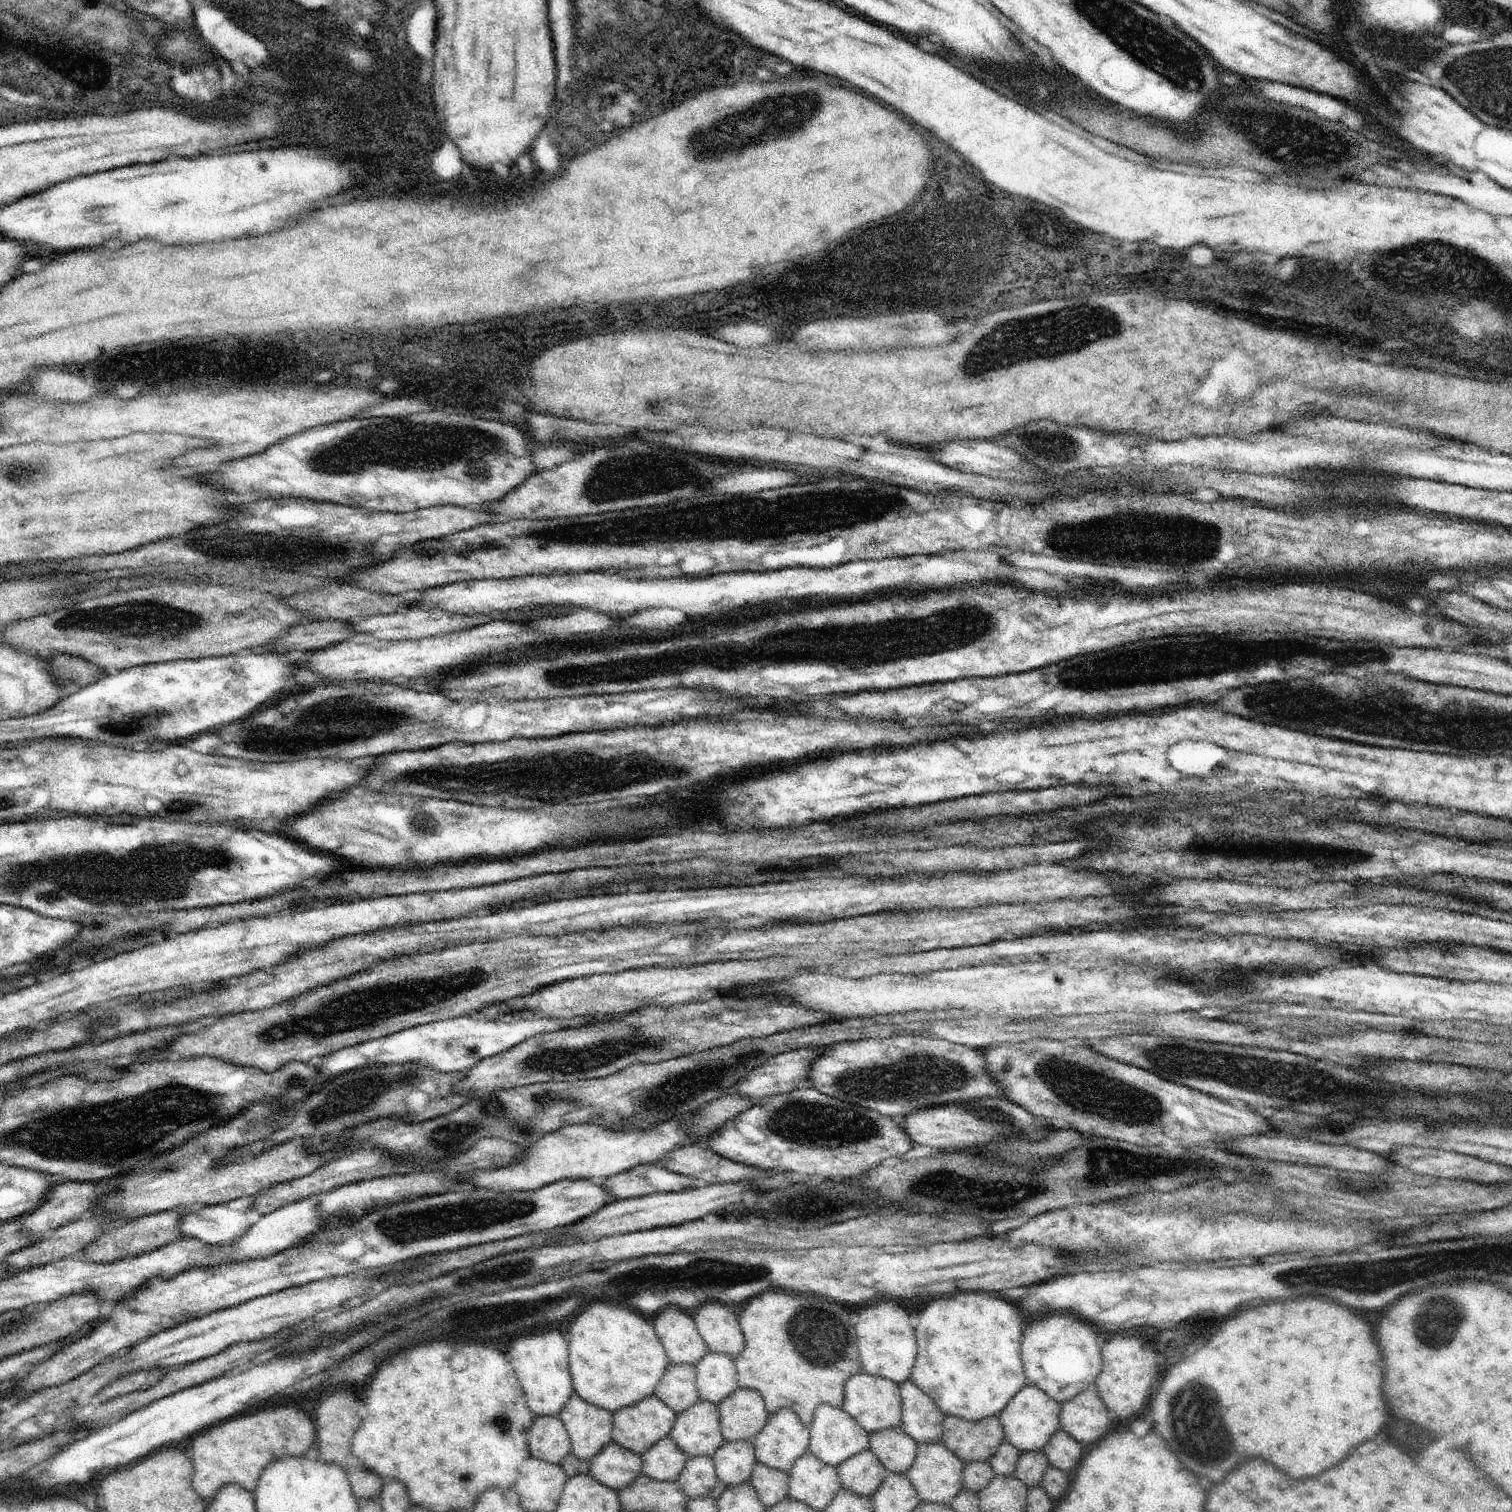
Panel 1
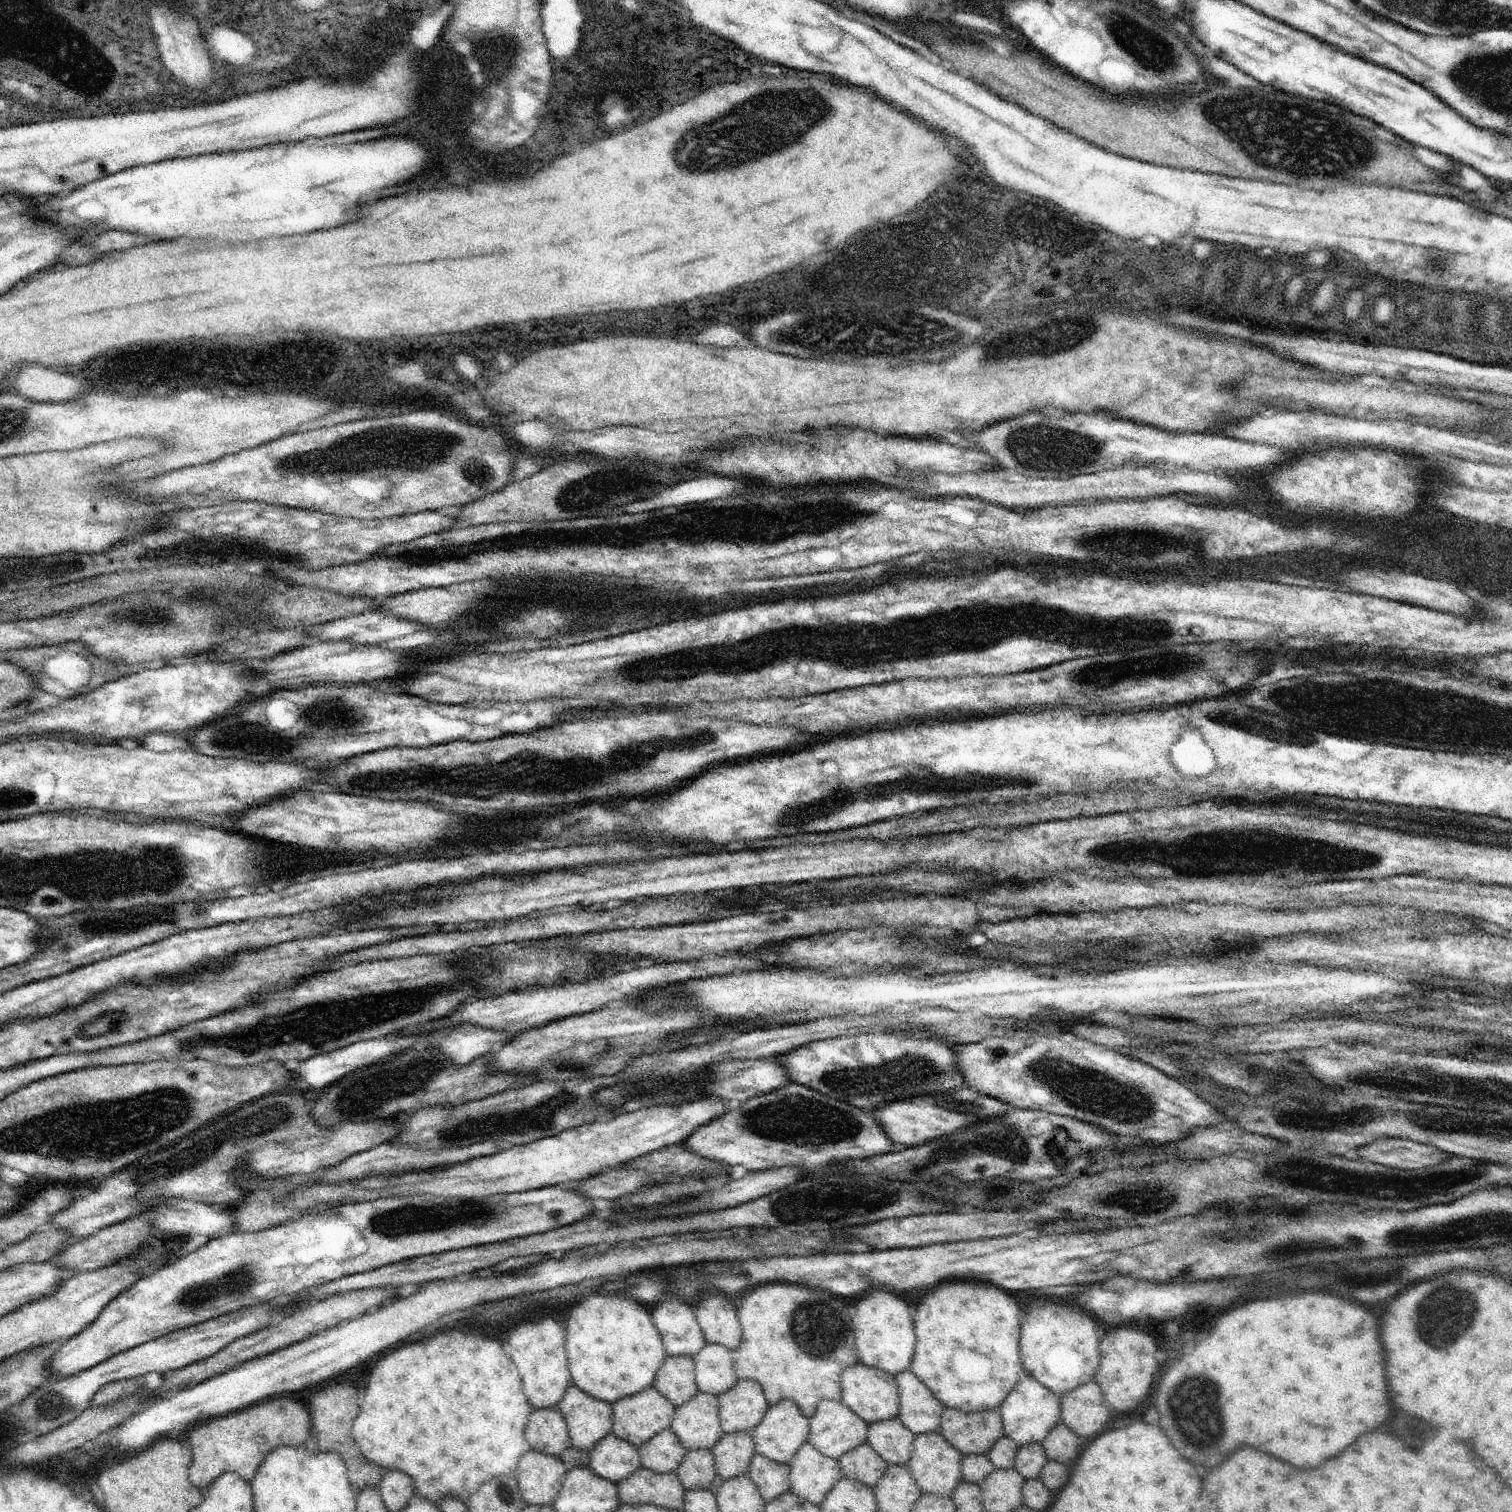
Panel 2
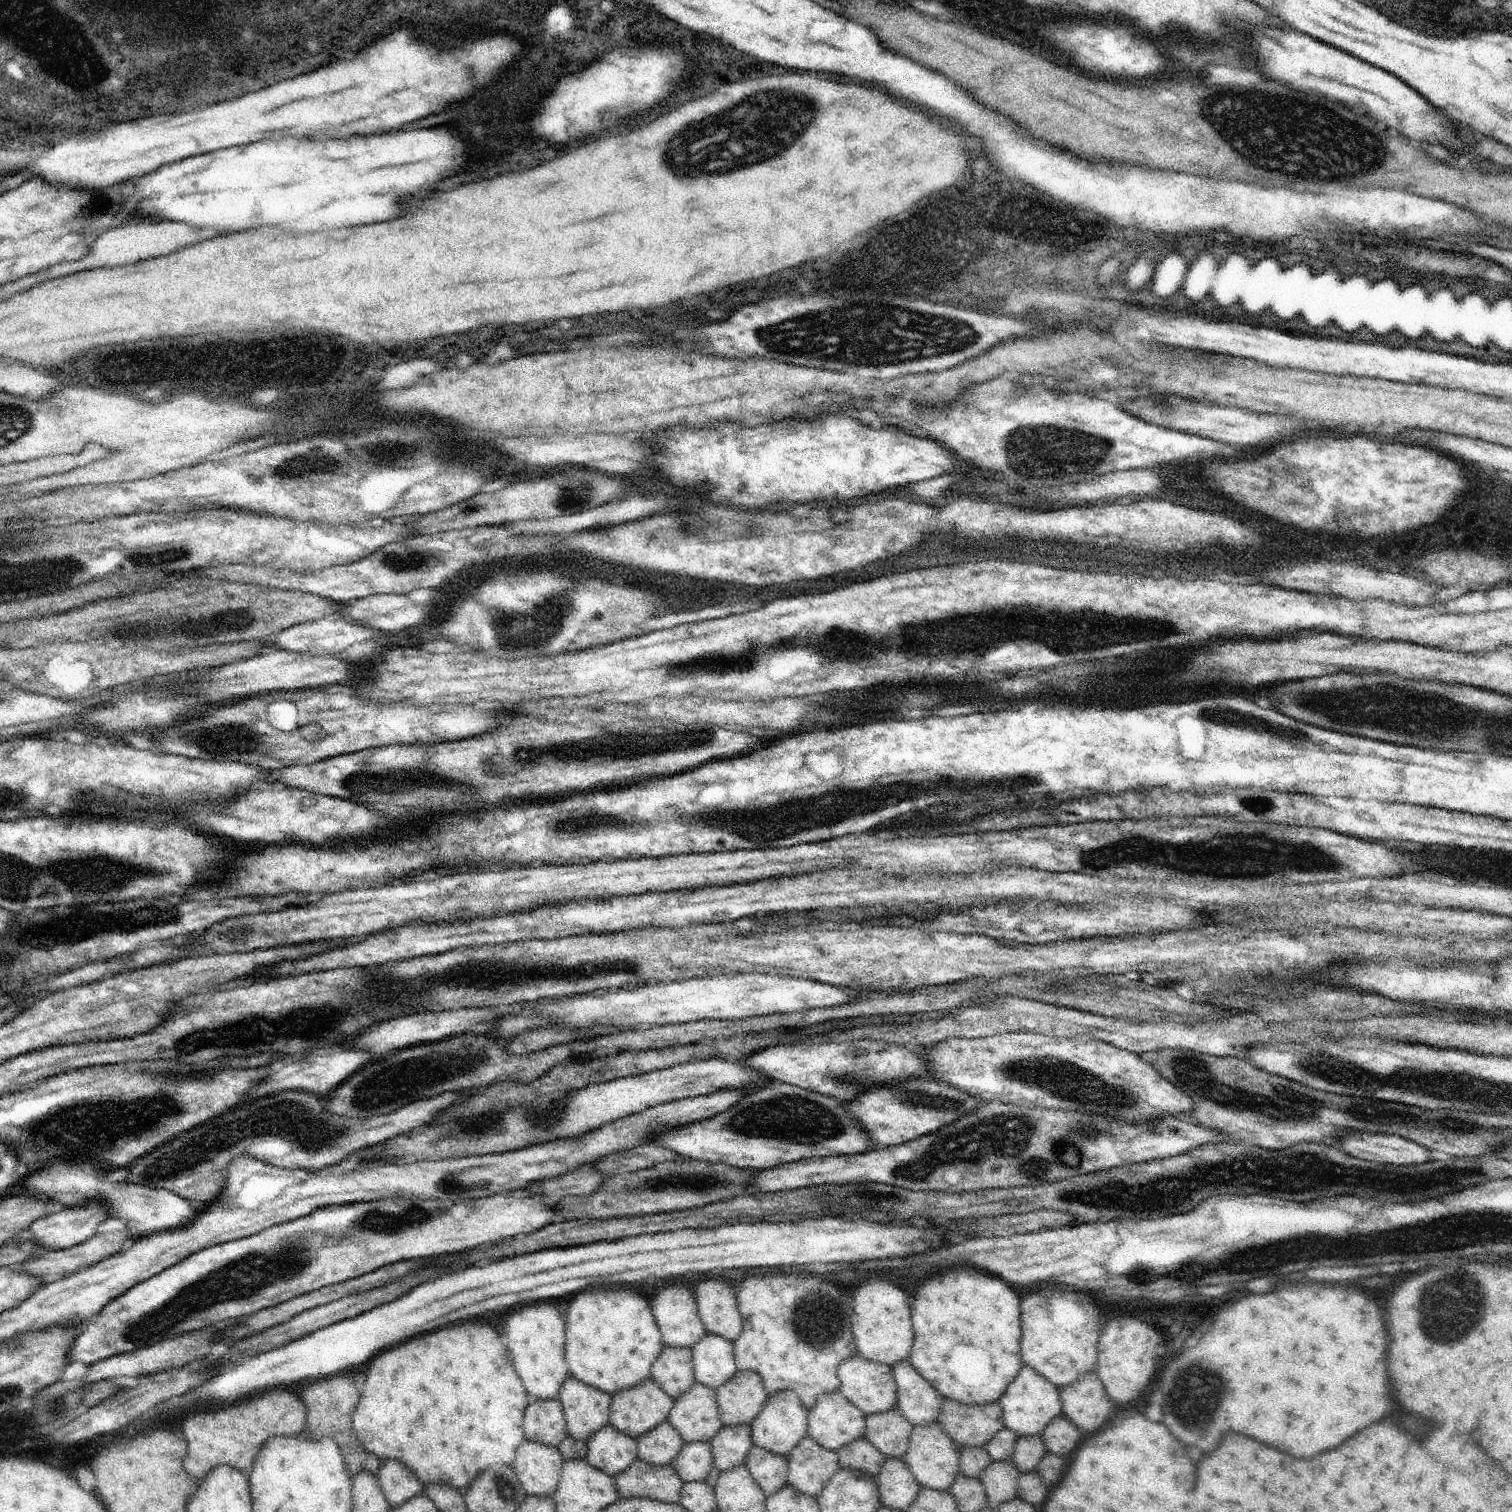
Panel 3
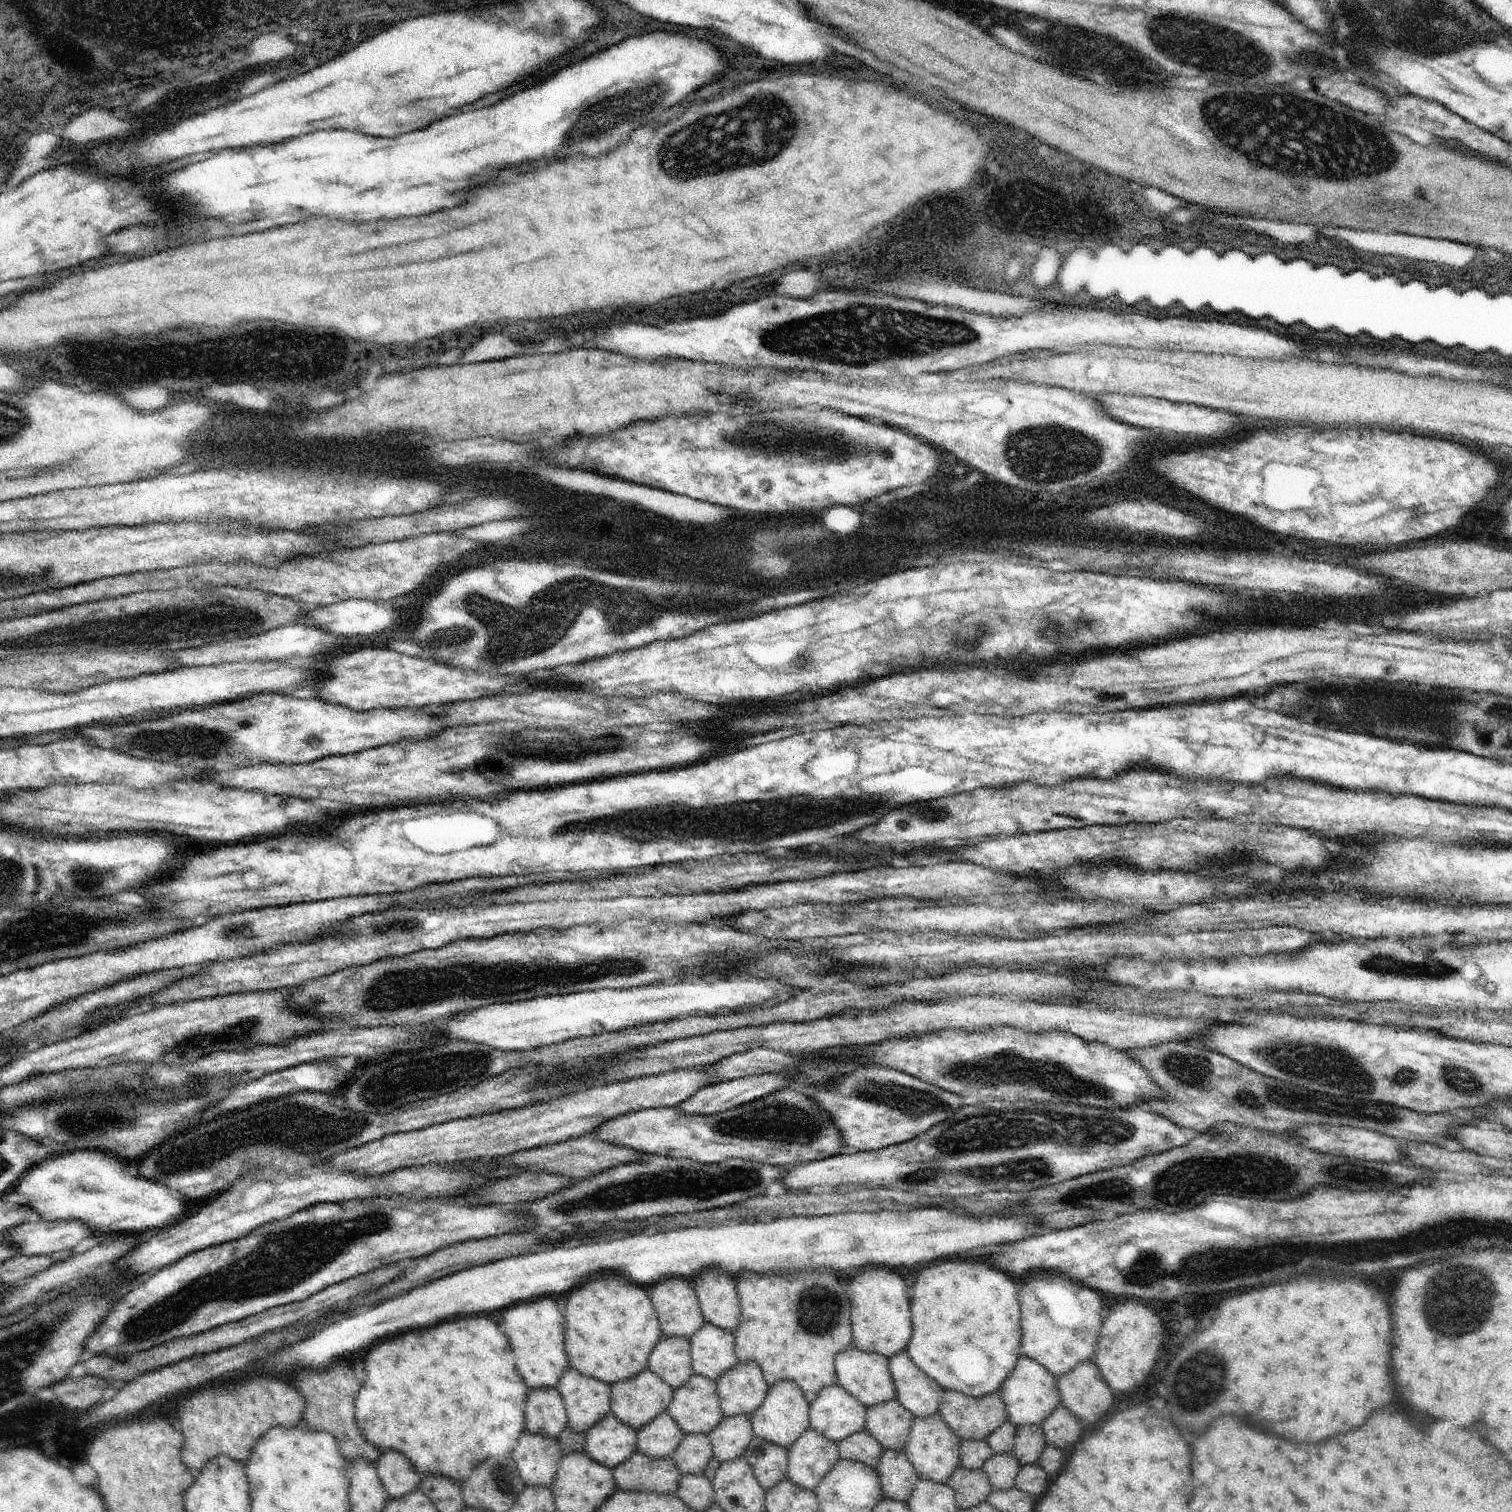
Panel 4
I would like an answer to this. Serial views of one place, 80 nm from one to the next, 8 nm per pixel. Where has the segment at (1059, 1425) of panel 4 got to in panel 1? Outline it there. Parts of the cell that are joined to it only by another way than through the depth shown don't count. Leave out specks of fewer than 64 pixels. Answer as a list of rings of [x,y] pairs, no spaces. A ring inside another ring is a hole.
[[[1058,1429],[1043,1448],[1049,1464],[1066,1472],[1082,1460],[1082,1450],[1084,1445],[1062,1429]]]

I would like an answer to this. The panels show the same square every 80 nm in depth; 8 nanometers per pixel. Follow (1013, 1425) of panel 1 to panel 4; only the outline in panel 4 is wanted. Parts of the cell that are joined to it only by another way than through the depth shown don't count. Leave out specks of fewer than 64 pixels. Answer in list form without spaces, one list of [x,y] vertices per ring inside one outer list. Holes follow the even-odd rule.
[[[1021,1355],[999,1388],[1007,1406],[1008,1421],[1012,1422],[1016,1428],[1022,1425],[1043,1424],[1061,1403],[1057,1379],[1055,1374],[1050,1373],[1044,1365],[1037,1363],[1029,1356]]]

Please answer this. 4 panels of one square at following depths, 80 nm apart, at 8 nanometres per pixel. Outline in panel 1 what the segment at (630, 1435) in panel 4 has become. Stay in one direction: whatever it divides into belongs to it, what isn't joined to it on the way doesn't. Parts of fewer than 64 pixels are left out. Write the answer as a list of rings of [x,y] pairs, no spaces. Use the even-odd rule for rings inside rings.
[[[614,1440],[590,1461],[589,1473],[616,1492],[620,1492],[641,1474],[641,1456]]]

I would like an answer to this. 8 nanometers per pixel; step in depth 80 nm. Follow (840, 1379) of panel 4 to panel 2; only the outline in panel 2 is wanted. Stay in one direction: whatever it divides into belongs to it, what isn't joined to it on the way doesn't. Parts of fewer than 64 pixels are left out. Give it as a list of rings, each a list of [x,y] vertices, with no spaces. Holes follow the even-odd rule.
[[[864,1363],[851,1364],[841,1374],[841,1401],[864,1422],[872,1424],[899,1416],[899,1388],[893,1374]]]

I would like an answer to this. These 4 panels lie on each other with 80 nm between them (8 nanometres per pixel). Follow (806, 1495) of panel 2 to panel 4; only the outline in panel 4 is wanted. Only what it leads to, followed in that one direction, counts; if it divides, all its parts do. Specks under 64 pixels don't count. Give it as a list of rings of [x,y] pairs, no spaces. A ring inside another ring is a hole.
[[[812,1427],[789,1449],[787,1477],[805,1489],[815,1488],[839,1461],[839,1448]]]

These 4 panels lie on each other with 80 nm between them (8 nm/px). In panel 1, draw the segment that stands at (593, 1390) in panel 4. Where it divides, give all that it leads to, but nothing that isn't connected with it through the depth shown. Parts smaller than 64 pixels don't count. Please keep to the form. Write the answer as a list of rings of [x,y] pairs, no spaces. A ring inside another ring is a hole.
[[[570,1395],[559,1417],[570,1435],[571,1451],[579,1458],[592,1460],[613,1440],[613,1413]]]

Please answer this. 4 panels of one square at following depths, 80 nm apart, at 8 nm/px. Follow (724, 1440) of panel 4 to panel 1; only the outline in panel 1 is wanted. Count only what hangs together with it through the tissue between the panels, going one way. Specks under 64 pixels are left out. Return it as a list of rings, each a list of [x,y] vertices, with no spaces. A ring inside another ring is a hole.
[[[752,1440],[724,1441],[712,1457],[715,1462],[717,1481],[709,1495],[715,1501],[726,1487],[750,1480],[757,1462]]]

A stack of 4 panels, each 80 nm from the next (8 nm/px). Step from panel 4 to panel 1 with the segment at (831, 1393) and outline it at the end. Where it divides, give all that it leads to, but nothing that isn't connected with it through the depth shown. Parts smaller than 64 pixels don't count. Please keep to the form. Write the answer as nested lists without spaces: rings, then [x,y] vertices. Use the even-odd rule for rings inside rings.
[[[822,1403],[813,1414],[812,1422],[809,1424],[809,1449],[822,1462],[832,1466],[838,1466],[847,1458],[862,1452],[869,1447],[869,1434],[856,1422],[854,1417],[850,1417],[844,1409]]]

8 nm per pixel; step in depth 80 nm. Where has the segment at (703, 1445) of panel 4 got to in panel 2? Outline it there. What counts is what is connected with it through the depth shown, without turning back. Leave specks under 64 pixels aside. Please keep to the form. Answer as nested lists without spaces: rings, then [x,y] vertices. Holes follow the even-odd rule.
[[[708,1449],[687,1451],[676,1474],[685,1490],[710,1486],[716,1476],[715,1456]]]

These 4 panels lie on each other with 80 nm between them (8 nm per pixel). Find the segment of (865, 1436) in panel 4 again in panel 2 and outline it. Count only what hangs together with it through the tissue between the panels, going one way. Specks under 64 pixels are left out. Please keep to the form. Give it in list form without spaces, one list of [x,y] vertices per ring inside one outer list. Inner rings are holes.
[[[868,1443],[842,1454],[838,1462],[842,1476],[862,1481],[872,1488],[885,1473],[888,1465]]]

